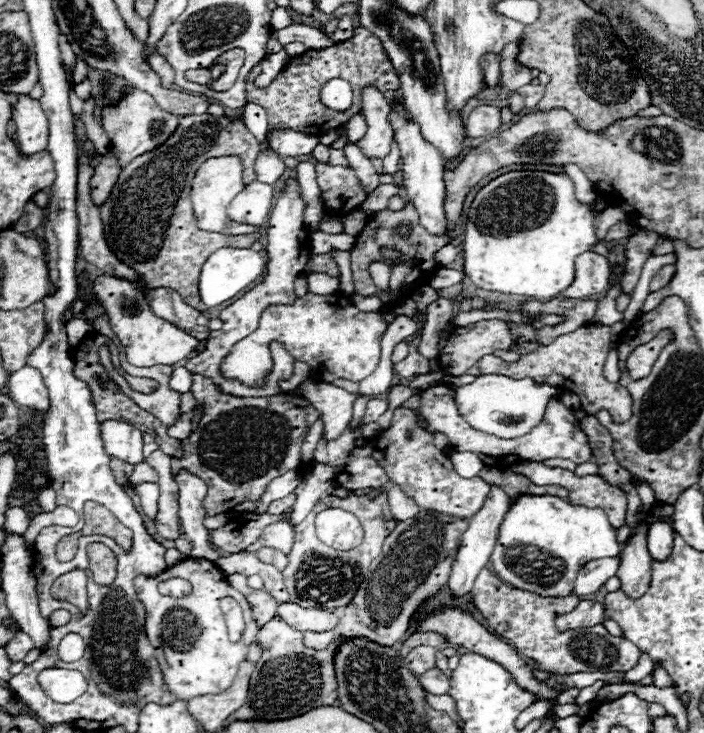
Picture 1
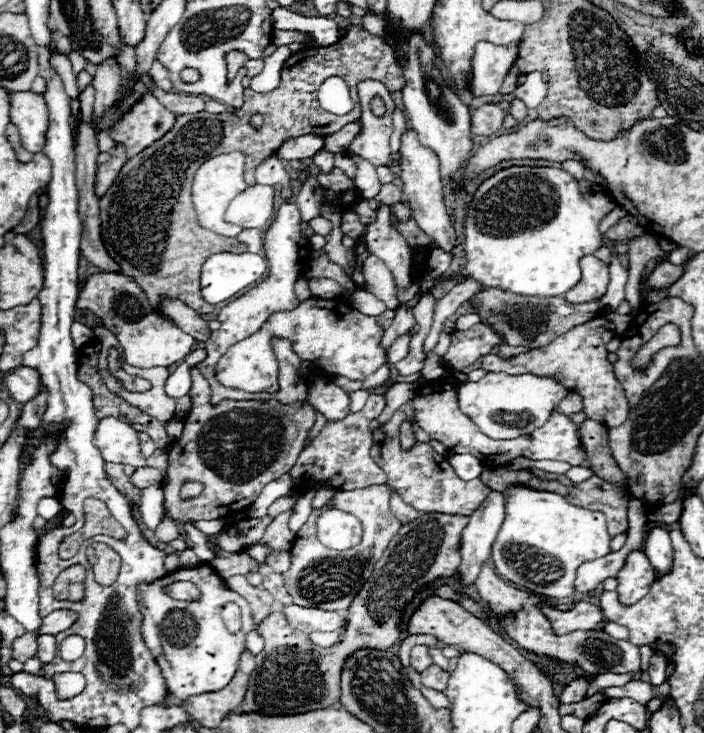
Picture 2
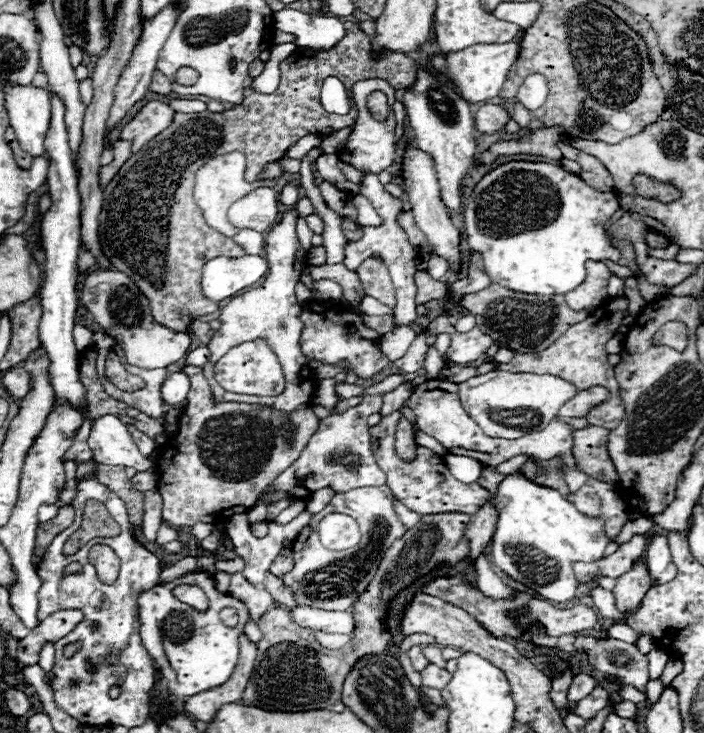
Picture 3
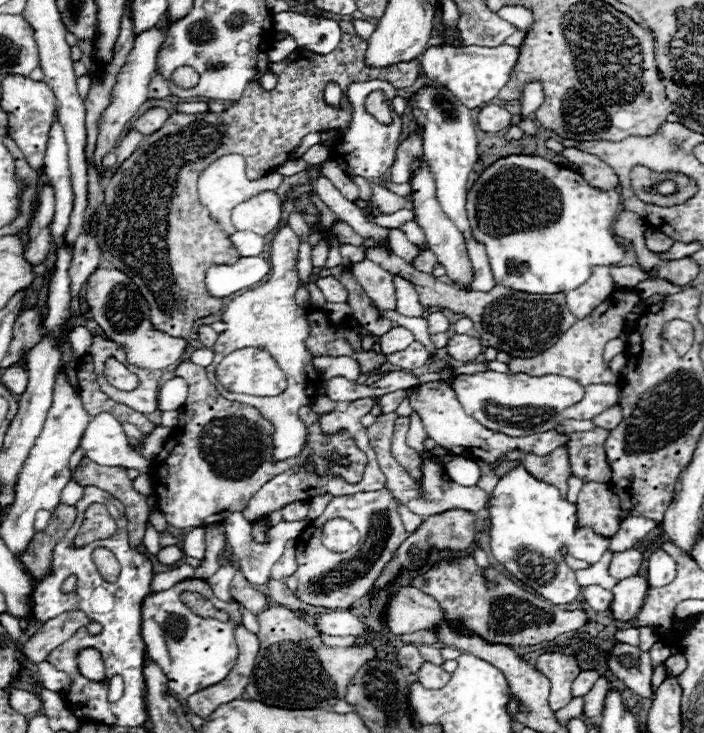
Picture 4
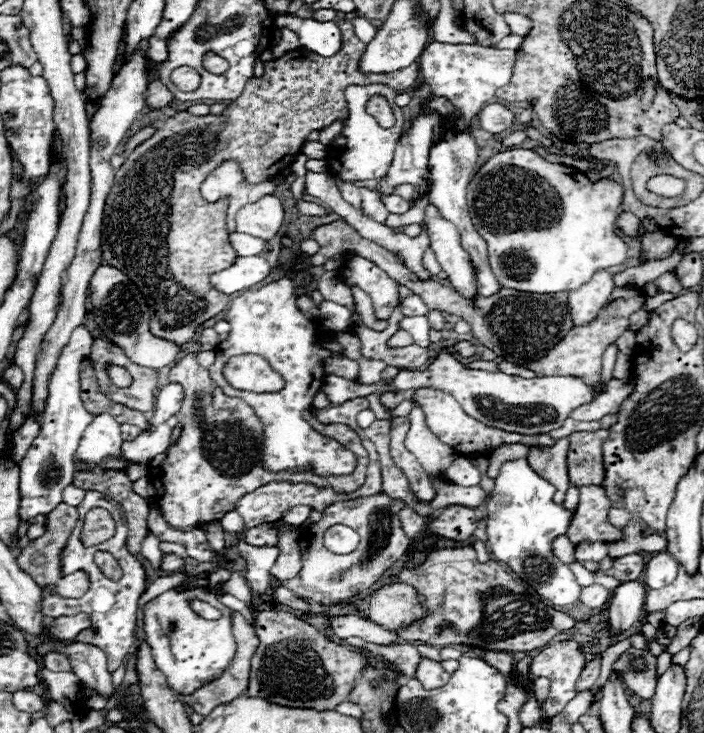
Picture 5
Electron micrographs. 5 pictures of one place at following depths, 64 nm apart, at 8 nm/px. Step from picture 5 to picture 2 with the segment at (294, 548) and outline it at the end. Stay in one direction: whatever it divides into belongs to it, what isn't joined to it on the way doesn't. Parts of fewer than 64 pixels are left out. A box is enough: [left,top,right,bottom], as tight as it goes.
[266,552,290,574]

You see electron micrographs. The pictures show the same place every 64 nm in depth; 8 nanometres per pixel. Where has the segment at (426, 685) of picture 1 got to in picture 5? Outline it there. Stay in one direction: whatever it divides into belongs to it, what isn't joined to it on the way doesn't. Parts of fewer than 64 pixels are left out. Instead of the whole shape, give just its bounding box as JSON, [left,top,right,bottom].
[414,658,450,690]

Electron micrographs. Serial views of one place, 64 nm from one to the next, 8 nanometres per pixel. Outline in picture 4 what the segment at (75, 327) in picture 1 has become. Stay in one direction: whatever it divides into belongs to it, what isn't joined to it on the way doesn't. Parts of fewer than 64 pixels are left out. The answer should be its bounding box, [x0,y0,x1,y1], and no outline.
[70,326,92,358]

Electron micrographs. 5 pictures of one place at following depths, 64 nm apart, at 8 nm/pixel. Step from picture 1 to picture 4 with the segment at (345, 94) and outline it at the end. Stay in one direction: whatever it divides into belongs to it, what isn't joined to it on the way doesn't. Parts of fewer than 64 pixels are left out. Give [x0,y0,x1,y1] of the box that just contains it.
[326,84,344,108]

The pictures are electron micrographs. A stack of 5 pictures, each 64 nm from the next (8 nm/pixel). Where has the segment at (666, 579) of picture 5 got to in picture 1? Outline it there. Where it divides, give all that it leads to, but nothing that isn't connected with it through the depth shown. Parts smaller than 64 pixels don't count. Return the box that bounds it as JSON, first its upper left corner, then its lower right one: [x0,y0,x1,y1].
[648,520,674,560]

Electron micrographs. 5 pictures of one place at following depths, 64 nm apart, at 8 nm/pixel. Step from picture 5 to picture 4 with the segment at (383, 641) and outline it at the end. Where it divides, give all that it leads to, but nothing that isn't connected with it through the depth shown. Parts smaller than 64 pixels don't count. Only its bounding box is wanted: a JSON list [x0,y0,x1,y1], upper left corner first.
[314,612,370,636]

